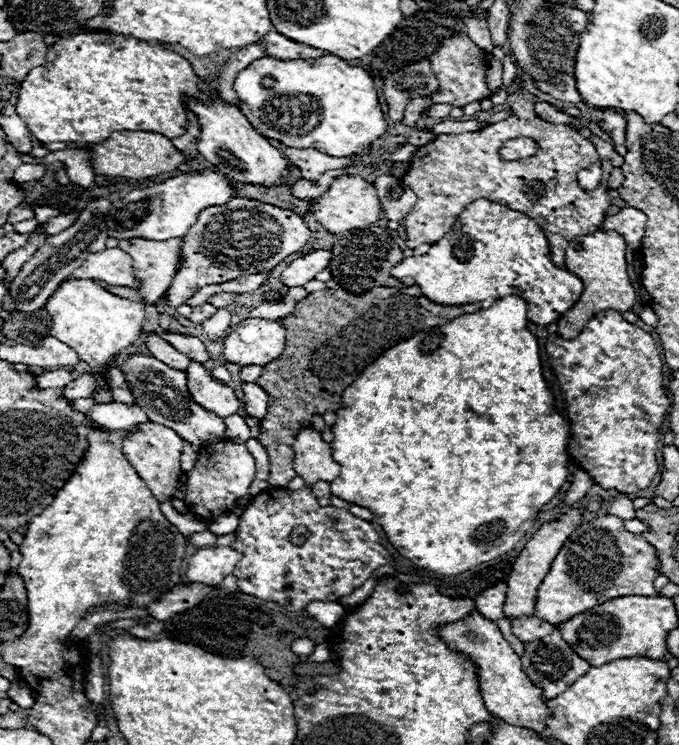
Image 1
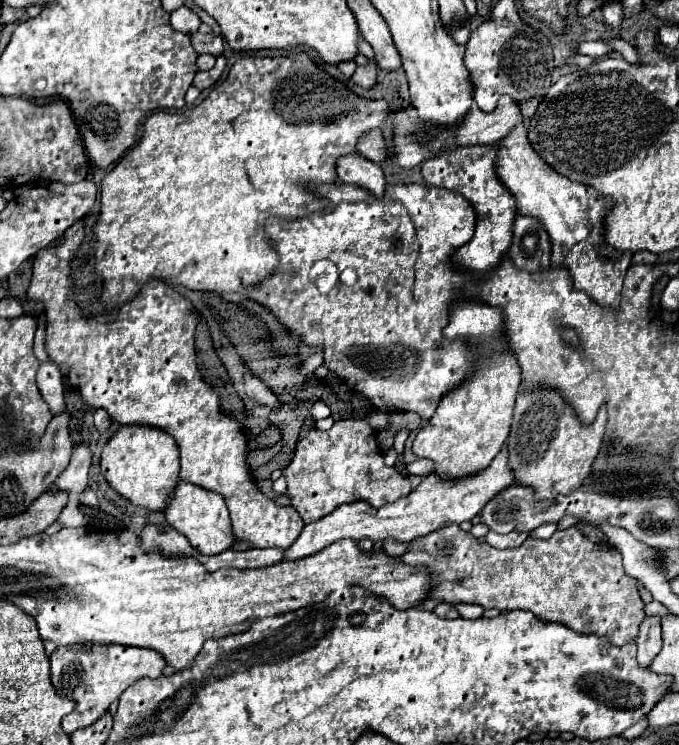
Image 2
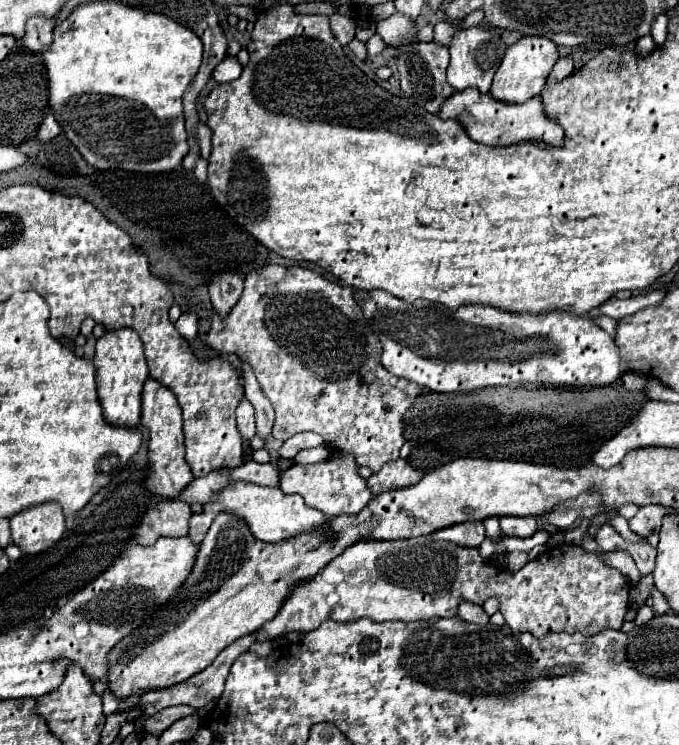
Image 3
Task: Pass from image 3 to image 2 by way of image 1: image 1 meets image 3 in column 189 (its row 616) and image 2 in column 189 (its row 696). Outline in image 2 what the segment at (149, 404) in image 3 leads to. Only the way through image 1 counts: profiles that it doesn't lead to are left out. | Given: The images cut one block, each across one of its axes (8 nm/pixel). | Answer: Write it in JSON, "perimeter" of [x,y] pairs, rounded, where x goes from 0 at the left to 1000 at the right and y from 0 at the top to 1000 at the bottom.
{"perimeter":[[[262,647],[242,690],[244,690],[247,703],[253,709],[259,709],[262,714],[268,714],[277,722],[277,728],[300,746],[324,744],[324,741],[342,736],[348,728],[330,668],[324,663],[315,663],[315,660],[300,658],[295,652],[286,652],[277,647]]]}

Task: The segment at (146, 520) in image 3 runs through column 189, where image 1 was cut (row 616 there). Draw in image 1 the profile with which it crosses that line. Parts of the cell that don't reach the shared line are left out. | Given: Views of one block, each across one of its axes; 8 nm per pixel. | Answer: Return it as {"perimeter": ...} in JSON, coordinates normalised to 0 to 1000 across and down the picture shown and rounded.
{"perimeter":[[[837,685],[837,690],[819,701],[806,701],[795,706],[792,714],[786,714],[786,719],[778,725],[778,730],[769,736],[766,746],[760,749],[754,768],[748,773],[748,803],[742,811],[742,830],[748,830],[751,835],[766,830],[766,827],[786,827],[789,824],[789,797],[792,789],[801,779],[801,773],[807,770],[822,738],[831,733],[831,728],[837,725],[837,719],[848,711],[848,706],[854,703],[854,687],[851,685]]]}

